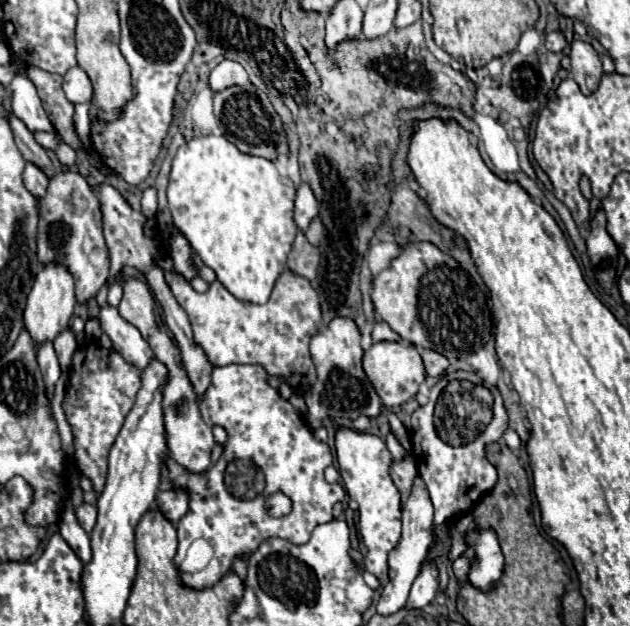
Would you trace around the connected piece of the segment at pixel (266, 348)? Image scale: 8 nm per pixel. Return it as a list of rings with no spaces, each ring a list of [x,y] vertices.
[[[165,270],[165,280],[175,300],[189,316],[195,342],[203,346],[213,366],[261,364],[265,366],[267,374],[283,376],[295,394],[303,394],[309,390],[313,378],[317,378],[309,354],[309,342],[311,336],[315,336],[323,326],[323,322],[317,292],[305,278],[285,270],[275,282],[269,302],[263,306],[237,300],[217,280],[205,294],[197,294],[191,288],[189,280],[185,280],[179,272]]]

